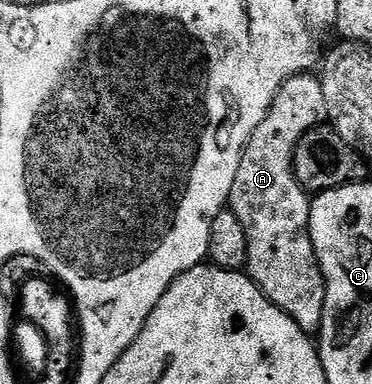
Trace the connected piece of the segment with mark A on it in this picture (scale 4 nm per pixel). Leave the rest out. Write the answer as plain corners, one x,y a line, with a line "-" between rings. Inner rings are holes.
312,73
297,74
288,78
279,88
263,124
255,128
251,140
245,145
243,156
239,160
239,172
235,172
235,184
231,184
231,196
228,209
239,216
243,232
247,232
247,273
261,291
278,306
283,313
291,316
304,334
313,336
320,331
325,303
325,277
321,265
317,263
317,254
313,250
313,241
309,231
310,195
306,194
293,171
293,153
295,144
309,130
322,125
328,119
327,100
323,100
323,88
320,77

